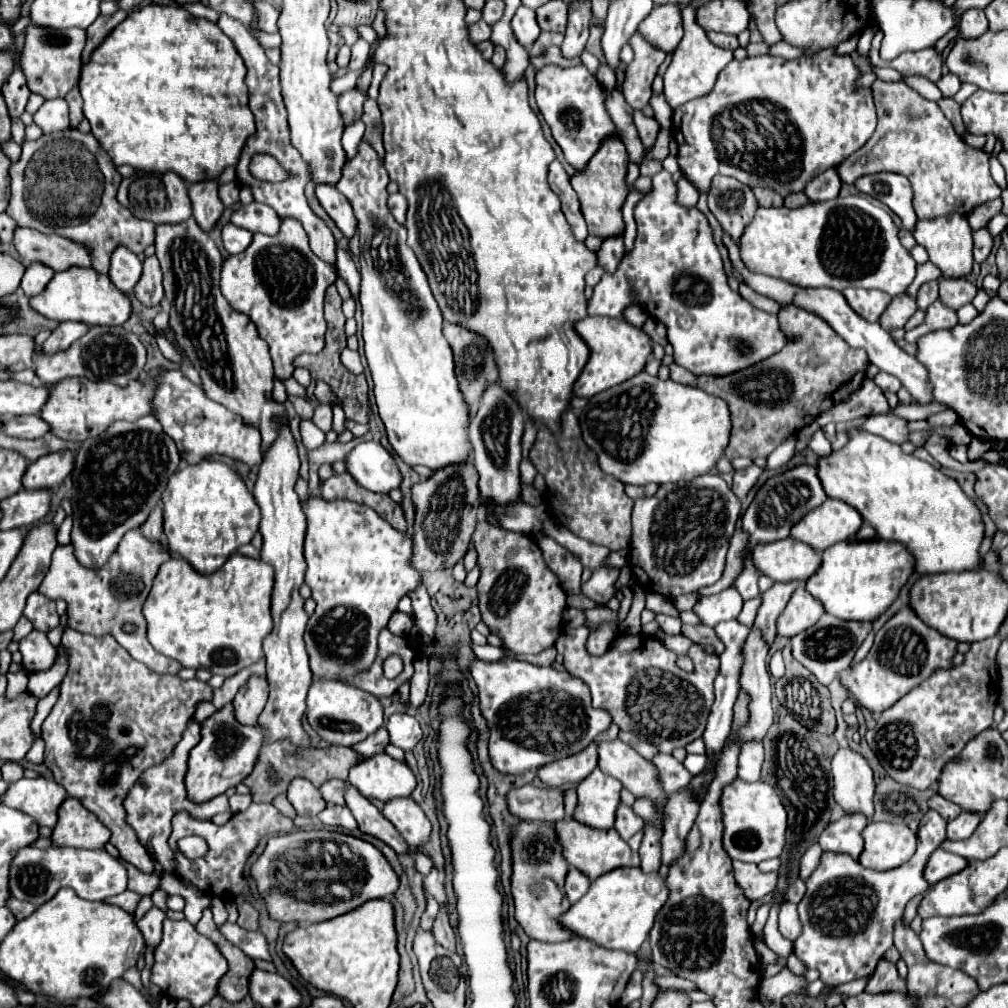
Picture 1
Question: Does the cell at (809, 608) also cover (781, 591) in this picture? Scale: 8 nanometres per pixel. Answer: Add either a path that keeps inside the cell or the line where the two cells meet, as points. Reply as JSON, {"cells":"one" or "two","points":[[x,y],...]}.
{"cells":"two","points":[[778,636],[776,630],[778,616],[784,611],[792,594],[804,584]]}

